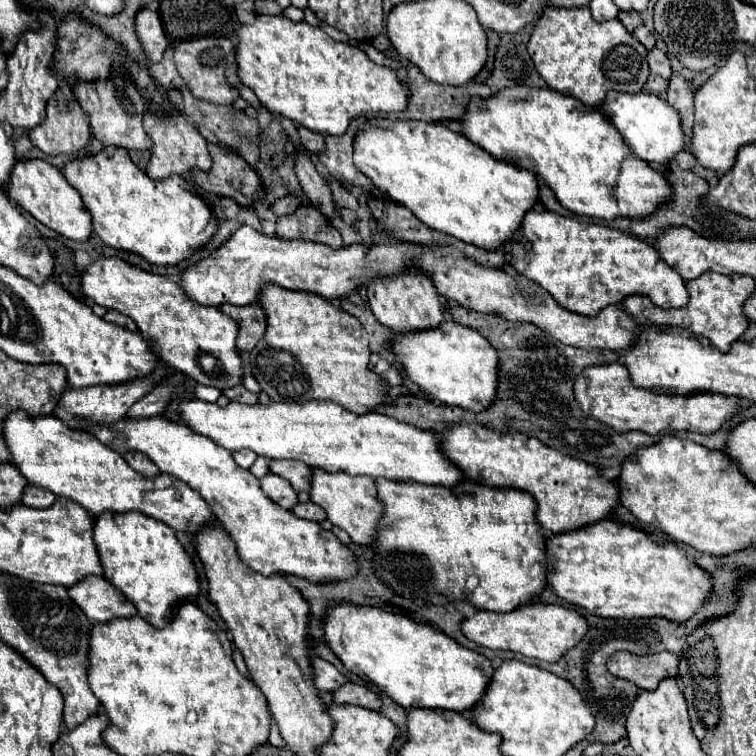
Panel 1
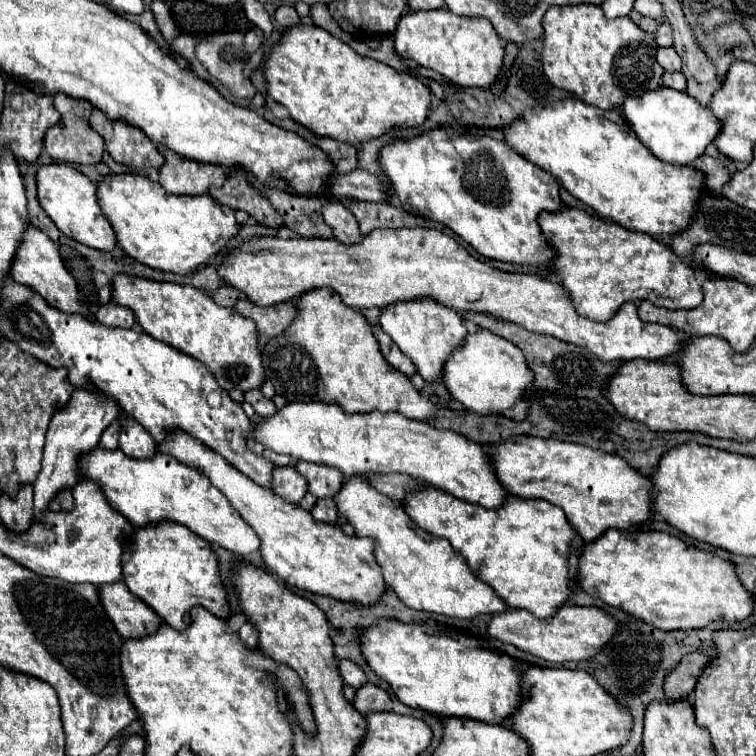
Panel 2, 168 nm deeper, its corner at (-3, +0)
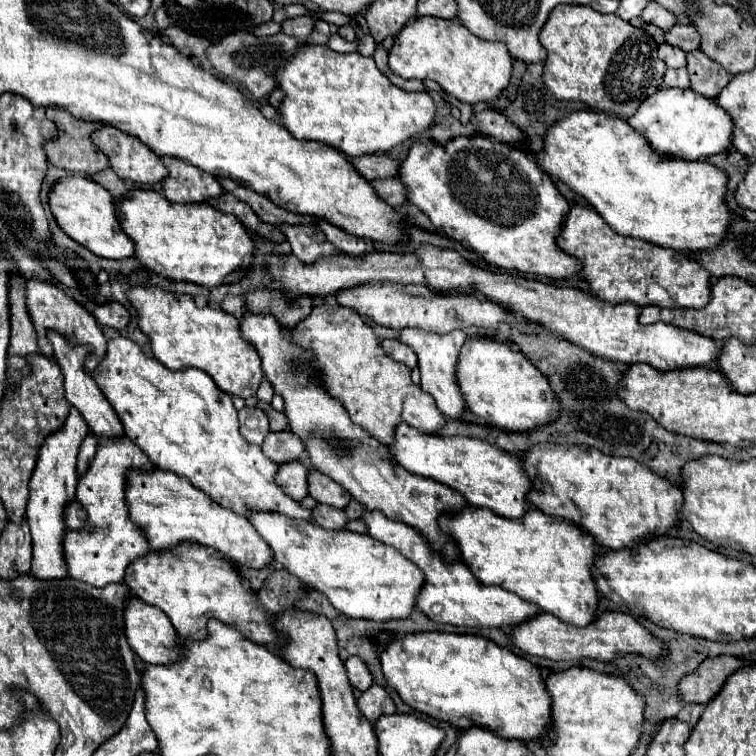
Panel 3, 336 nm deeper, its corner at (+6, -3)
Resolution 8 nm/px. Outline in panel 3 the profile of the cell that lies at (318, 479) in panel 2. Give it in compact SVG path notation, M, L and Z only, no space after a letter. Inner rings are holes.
M311 470L311 474L309 474L309 494L317 502L337 506L339 510L343 510L351 500L351 494L343 486L339 486L329 476L325 476L317 470Z

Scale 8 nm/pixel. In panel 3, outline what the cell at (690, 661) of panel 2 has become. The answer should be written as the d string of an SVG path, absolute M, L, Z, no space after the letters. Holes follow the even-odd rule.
M717 656L707 658L693 674L679 682L679 692L685 702L705 704L717 696L727 678L745 666L743 658L737 656Z

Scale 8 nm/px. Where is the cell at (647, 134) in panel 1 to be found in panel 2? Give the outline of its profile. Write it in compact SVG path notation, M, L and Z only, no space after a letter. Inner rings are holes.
M658 87L656 91L648 91L642 97L628 97L622 103L622 111L624 119L630 123L644 147L648 147L664 163L690 165L704 153L704 149L720 131L718 119L706 107L700 107L686 93L672 91L668 87Z

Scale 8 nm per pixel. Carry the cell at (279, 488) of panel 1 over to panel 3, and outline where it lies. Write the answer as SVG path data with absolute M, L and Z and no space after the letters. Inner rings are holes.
M297 460L287 462L283 466L279 466L277 472L277 484L297 502L301 502L307 496L307 476L309 476L309 468Z

